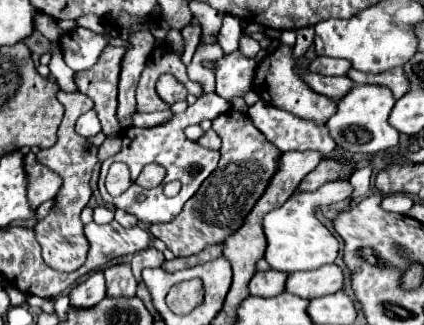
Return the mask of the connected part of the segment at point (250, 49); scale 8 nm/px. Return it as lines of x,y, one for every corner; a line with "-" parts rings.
242,34
242,36
240,36
240,50
242,50
242,54
246,54
246,56
256,56
258,50
260,50
260,44
258,44
256,40
252,40
250,36

